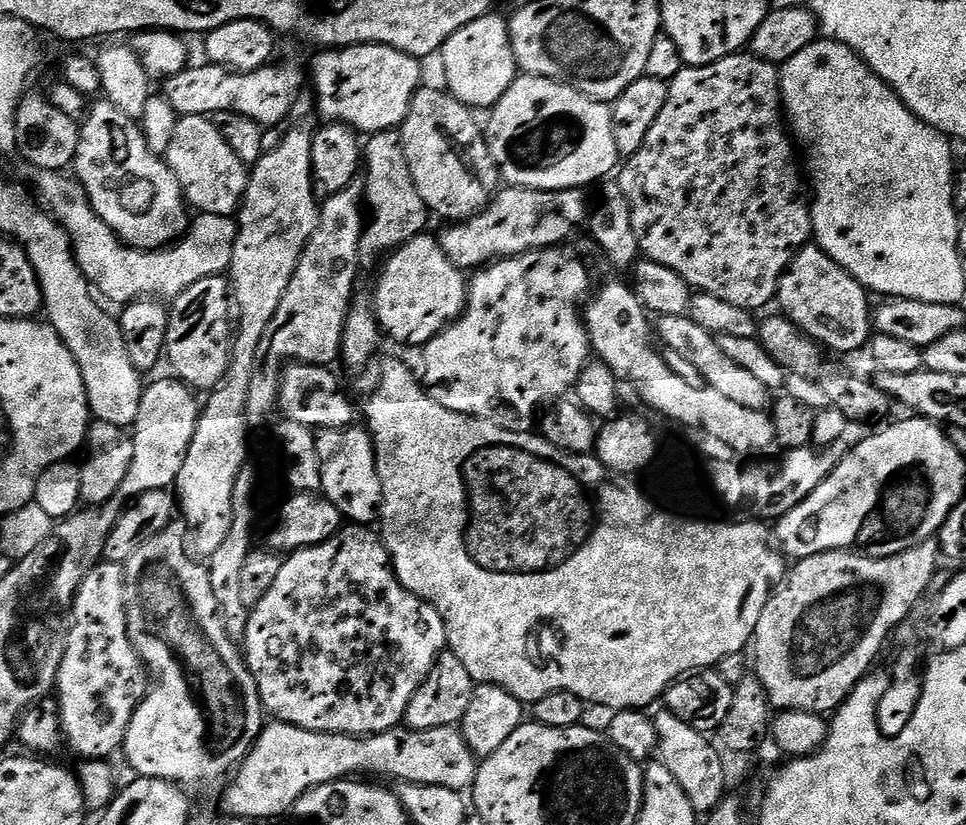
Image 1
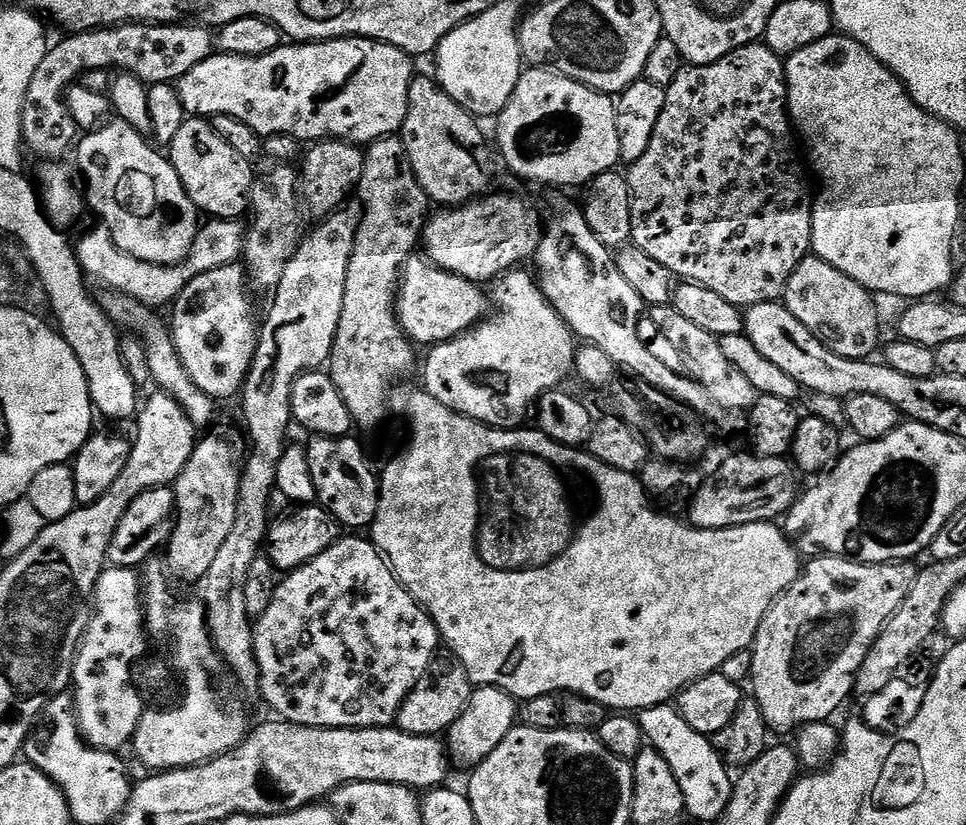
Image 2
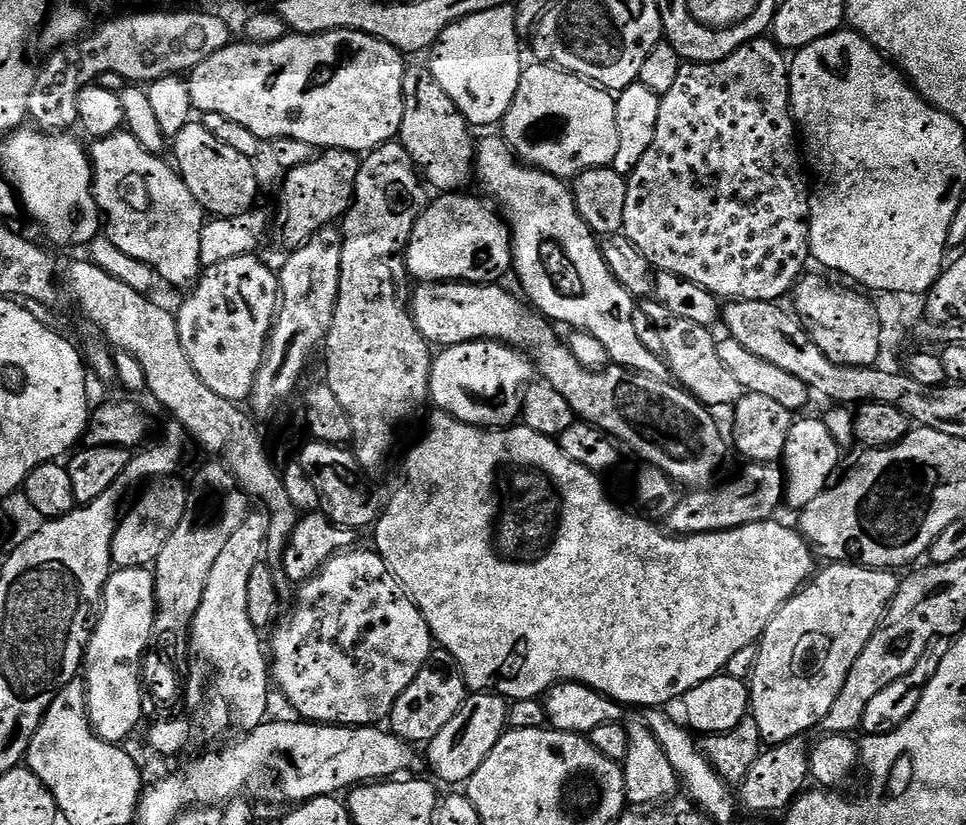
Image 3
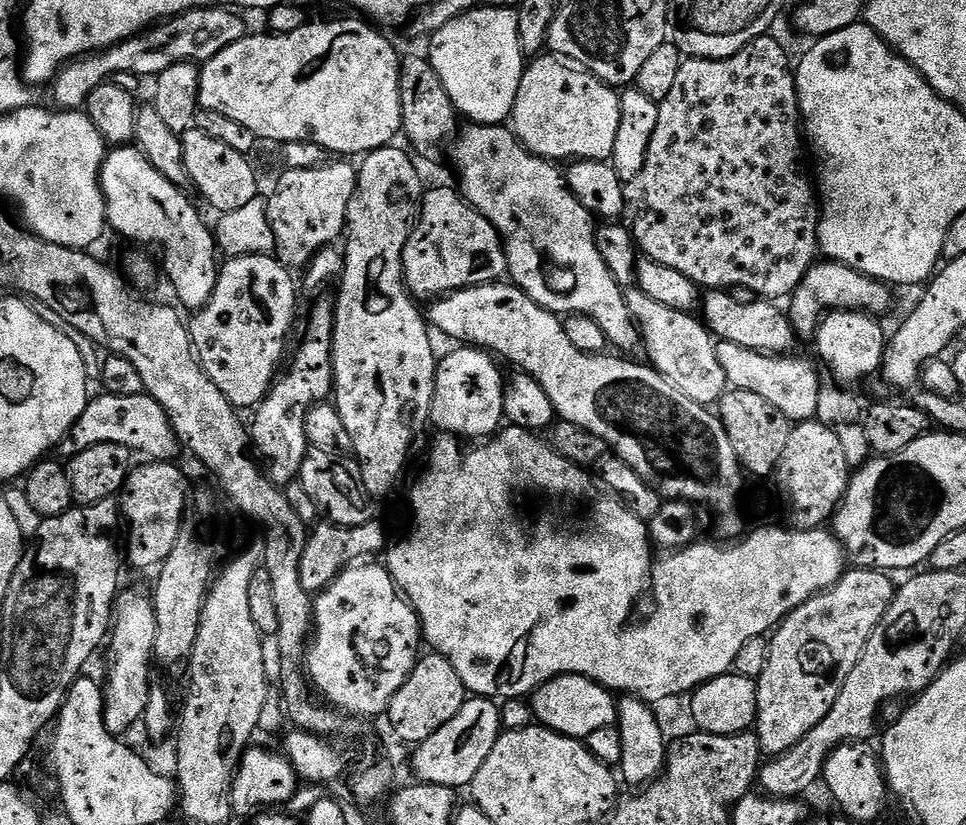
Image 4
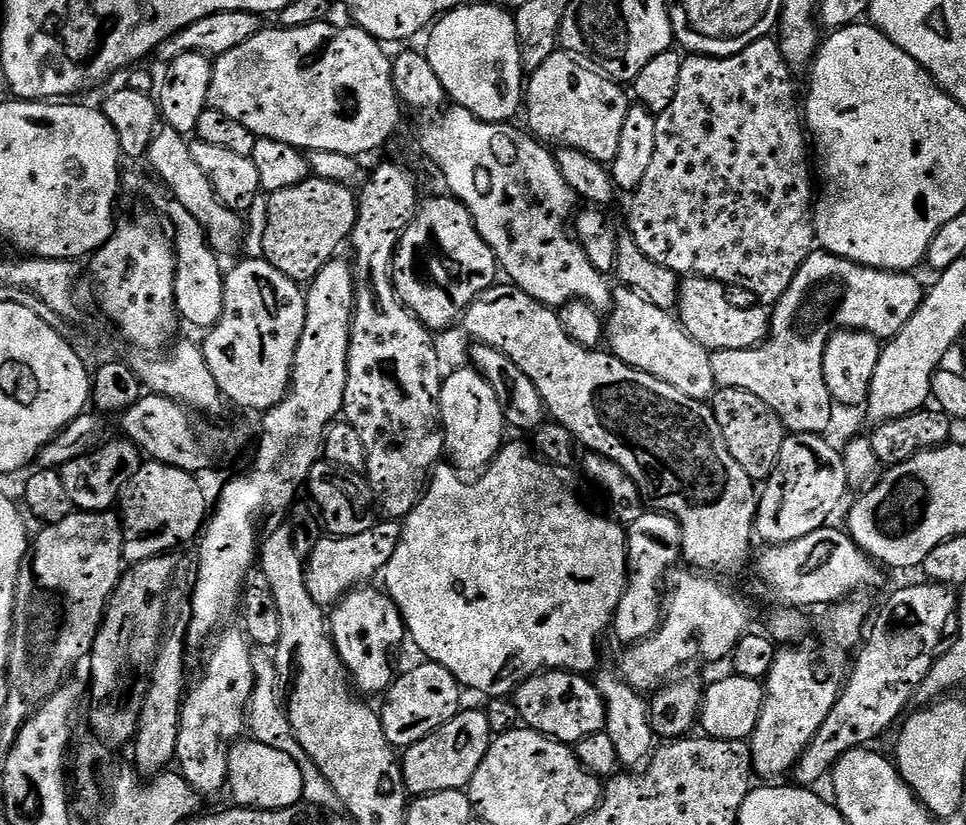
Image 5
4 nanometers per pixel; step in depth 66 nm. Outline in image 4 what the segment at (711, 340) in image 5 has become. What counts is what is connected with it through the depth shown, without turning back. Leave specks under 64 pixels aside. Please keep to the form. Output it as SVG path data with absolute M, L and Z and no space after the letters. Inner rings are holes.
M712 290L703 297L702 319L717 341L726 344L737 344L743 348L755 348L765 354L788 354L798 343L798 337L792 328L792 321L787 315L779 312L772 302L752 302L743 304L735 300L735 295L724 290Z

